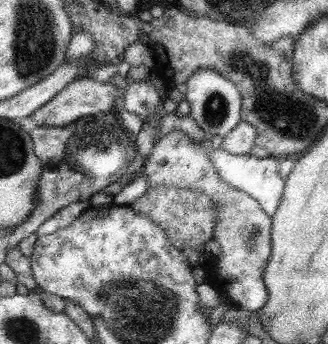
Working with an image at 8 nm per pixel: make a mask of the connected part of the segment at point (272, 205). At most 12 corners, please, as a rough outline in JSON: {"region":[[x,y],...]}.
{"region":[[199,147],[227,185],[269,217],[284,186],[277,158]]}

